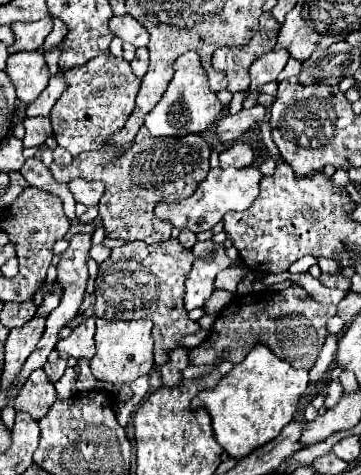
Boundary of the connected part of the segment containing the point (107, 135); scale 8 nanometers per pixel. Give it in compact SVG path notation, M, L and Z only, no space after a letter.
M101 55L85 65L71 67L63 73L67 89L51 109L51 127L57 143L73 157L83 151L101 149L117 131L121 131L135 109L135 97L141 79L133 75L123 57Z

